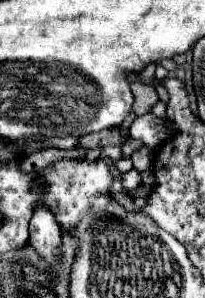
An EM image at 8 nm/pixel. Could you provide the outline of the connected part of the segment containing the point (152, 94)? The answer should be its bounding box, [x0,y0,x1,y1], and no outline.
[132,83,158,115]

